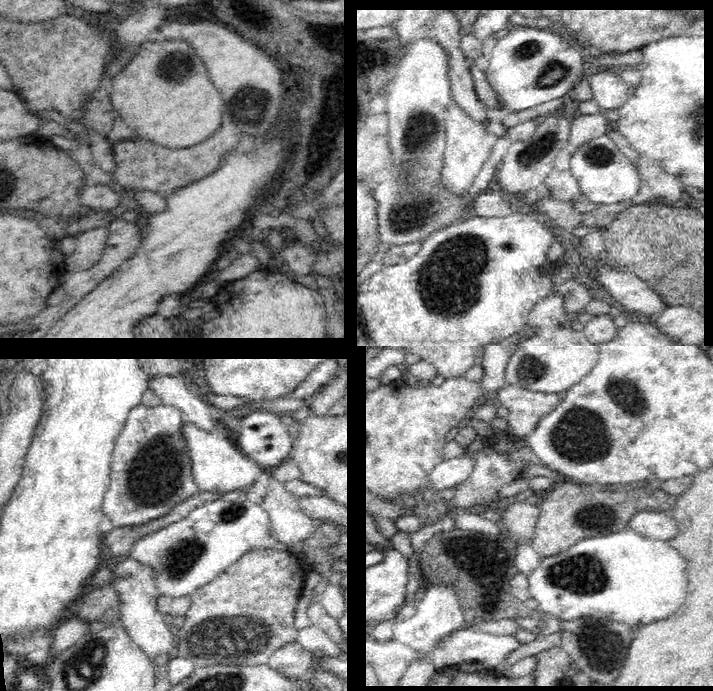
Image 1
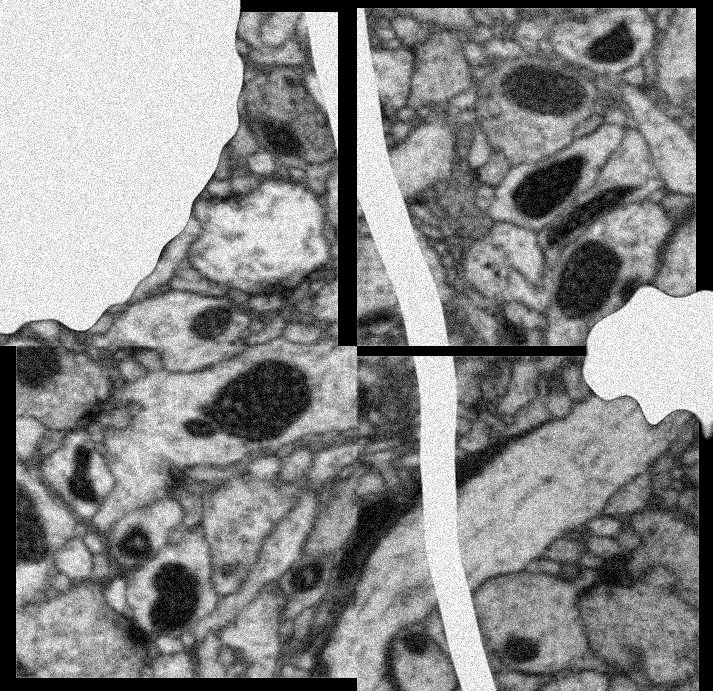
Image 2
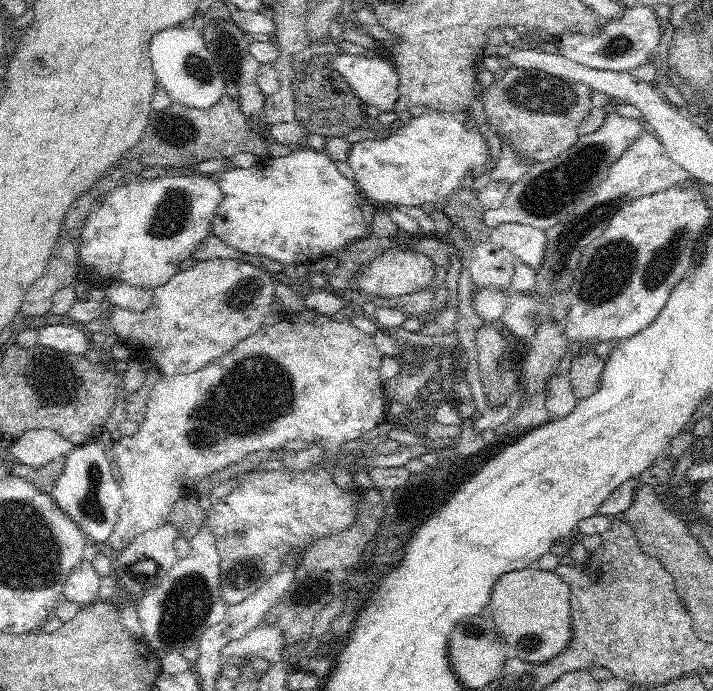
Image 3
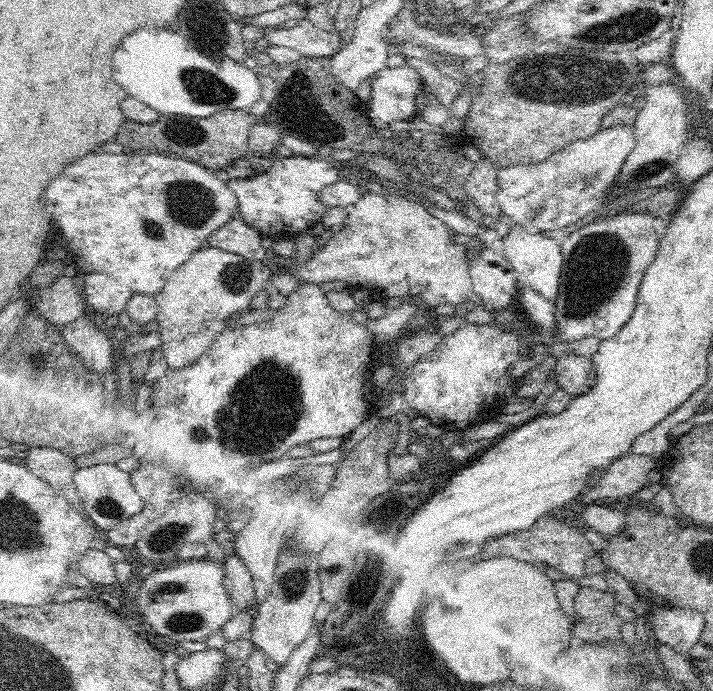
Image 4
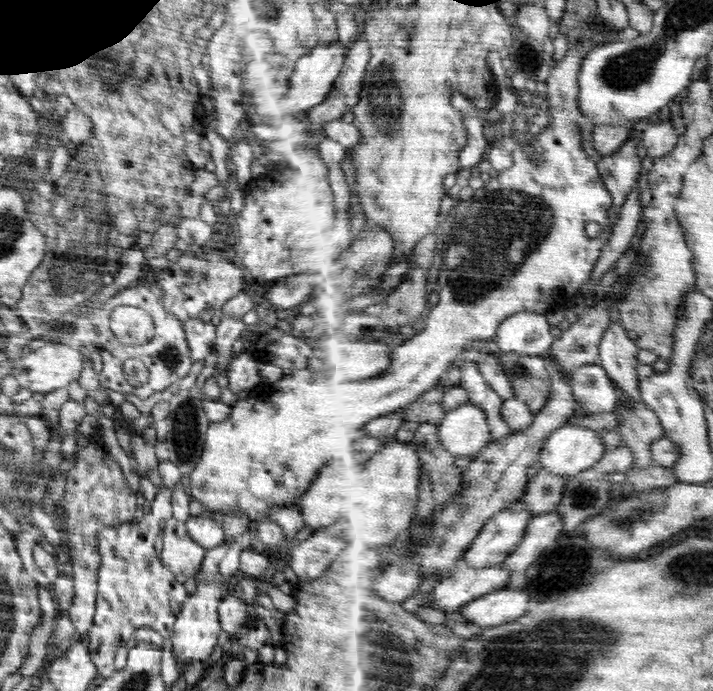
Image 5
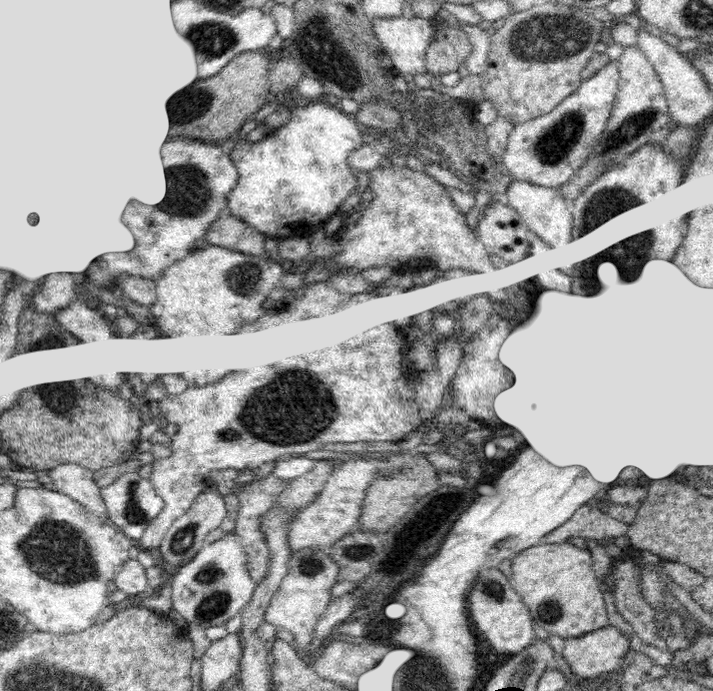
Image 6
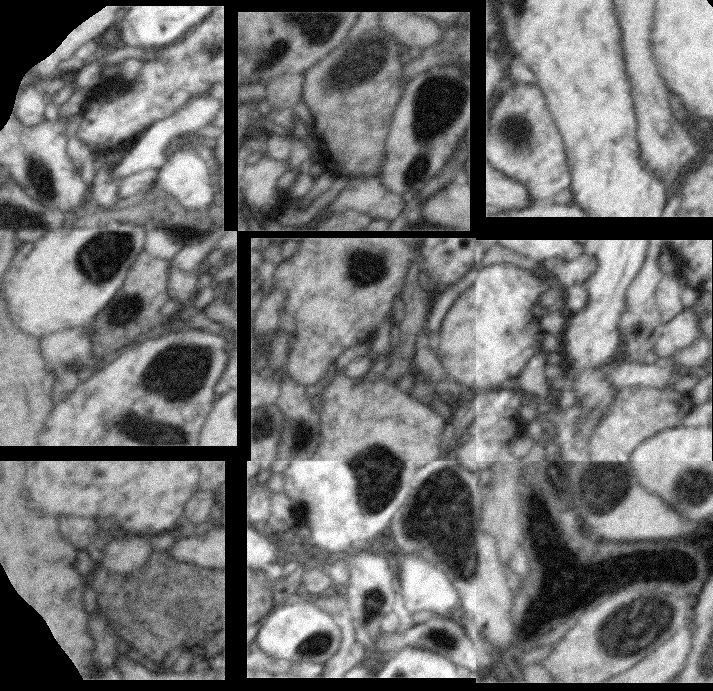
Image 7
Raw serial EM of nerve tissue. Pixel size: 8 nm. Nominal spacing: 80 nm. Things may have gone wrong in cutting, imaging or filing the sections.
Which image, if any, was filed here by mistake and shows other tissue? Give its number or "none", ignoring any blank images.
5

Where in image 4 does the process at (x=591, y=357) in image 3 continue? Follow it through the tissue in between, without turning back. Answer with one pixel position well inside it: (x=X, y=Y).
(x=577, y=376)

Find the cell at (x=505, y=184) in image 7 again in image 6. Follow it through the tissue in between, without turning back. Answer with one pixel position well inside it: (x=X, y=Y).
(x=548, y=213)

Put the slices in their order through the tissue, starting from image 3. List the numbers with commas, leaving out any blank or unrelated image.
3, 2, 6, 4, 1, 7

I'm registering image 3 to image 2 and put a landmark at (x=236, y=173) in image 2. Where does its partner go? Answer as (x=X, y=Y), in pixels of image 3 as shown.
(x=267, y=145)

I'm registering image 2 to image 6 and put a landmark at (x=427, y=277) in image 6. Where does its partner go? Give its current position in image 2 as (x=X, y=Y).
(x=381, y=330)

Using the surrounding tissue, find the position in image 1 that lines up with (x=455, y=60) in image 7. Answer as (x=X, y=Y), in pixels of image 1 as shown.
(x=136, y=587)

